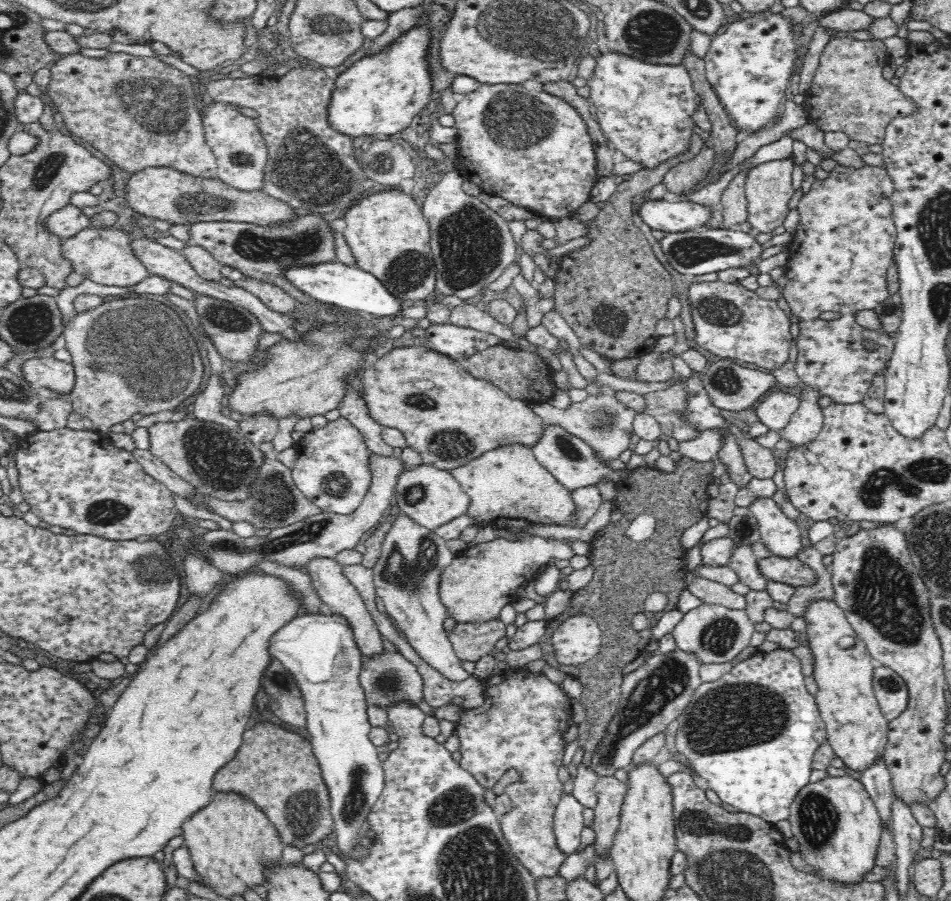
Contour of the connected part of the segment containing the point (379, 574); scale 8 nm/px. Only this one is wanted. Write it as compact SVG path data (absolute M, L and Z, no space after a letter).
M398 514L392 520L381 545L381 555L373 568L375 594L384 602L388 616L406 635L407 642L424 662L452 682L466 680L468 674L460 665L452 643L444 631L446 607L438 597L438 580L442 570L456 555L450 551L446 541L429 528L420 526L415 520Z

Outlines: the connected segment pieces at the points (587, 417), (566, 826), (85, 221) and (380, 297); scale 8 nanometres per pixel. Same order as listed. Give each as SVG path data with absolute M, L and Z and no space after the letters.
M602 387L601 395L589 395L582 402L572 403L570 408L566 410L556 409L548 401L528 401L527 405L544 421L559 424L561 427L564 427L564 430L587 442L604 460L618 458L620 452L628 450L630 434L633 431L632 422L637 411L633 408L628 408L626 405L620 403L620 401L616 401L614 391L610 387Z
M561 794L553 818L553 831L559 852L566 857L575 854L581 846L582 810L584 807L572 795Z
M68 204L52 212L43 222L47 232L61 240L75 236L79 231L89 228L90 220L82 213L80 207Z
M339 261L319 263L318 265L289 267L283 271L286 280L296 289L319 303L336 305L348 310L370 313L374 319L397 315L402 310L398 298L392 297L388 289L371 273L360 268L350 268Z

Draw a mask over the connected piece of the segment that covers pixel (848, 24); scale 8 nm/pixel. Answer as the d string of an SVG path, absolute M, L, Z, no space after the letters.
M842 8L820 15L818 18L820 28L828 32L849 32L868 29L872 24L872 17L864 11Z

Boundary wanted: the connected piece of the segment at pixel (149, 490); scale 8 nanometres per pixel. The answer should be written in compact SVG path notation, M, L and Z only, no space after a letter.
M67 426L61 429L51 431L36 431L21 438L18 442L18 448L15 450L16 468L19 472L19 487L22 491L24 500L28 502L31 512L34 513L40 520L44 520L46 524L52 526L61 526L62 528L70 528L78 535L94 535L104 537L106 540L134 540L149 538L162 534L162 532L172 531L174 519L178 516L177 506L175 505L174 493L161 482L158 482L153 476L150 476L144 467L133 457L133 454L128 451L120 450L112 446L107 435L103 435L96 430L72 430Z

